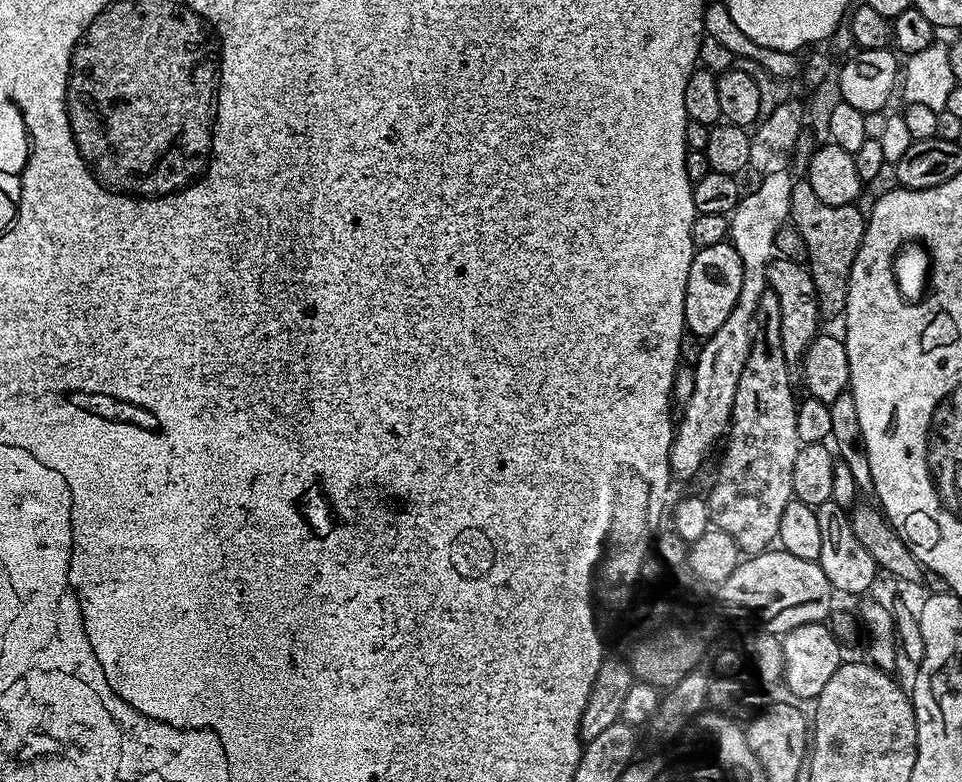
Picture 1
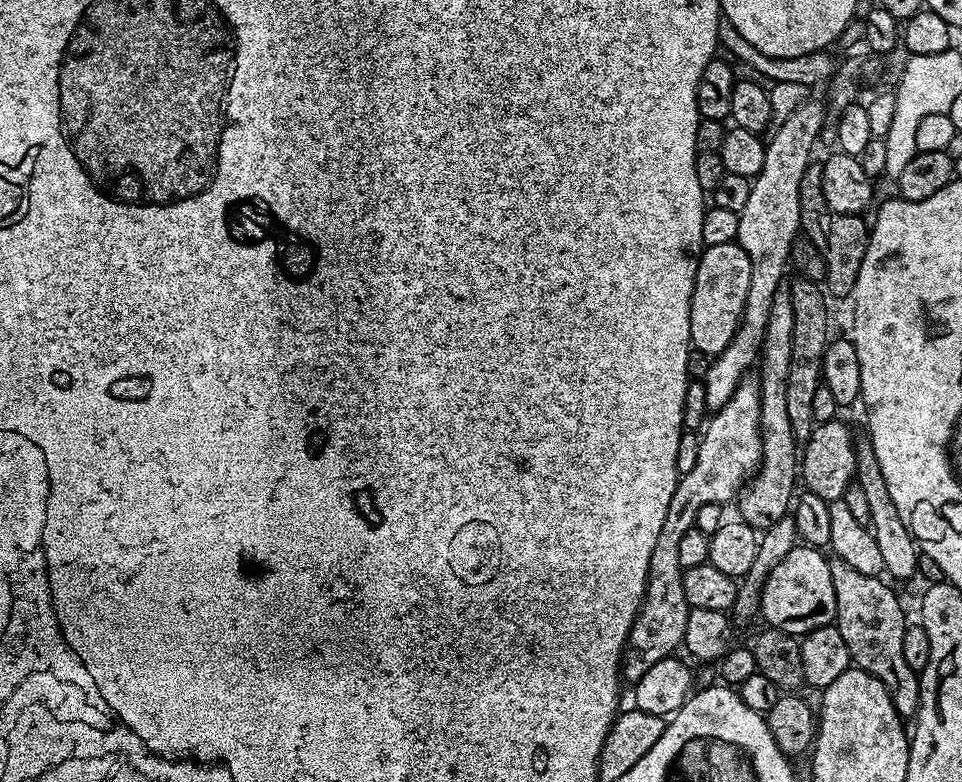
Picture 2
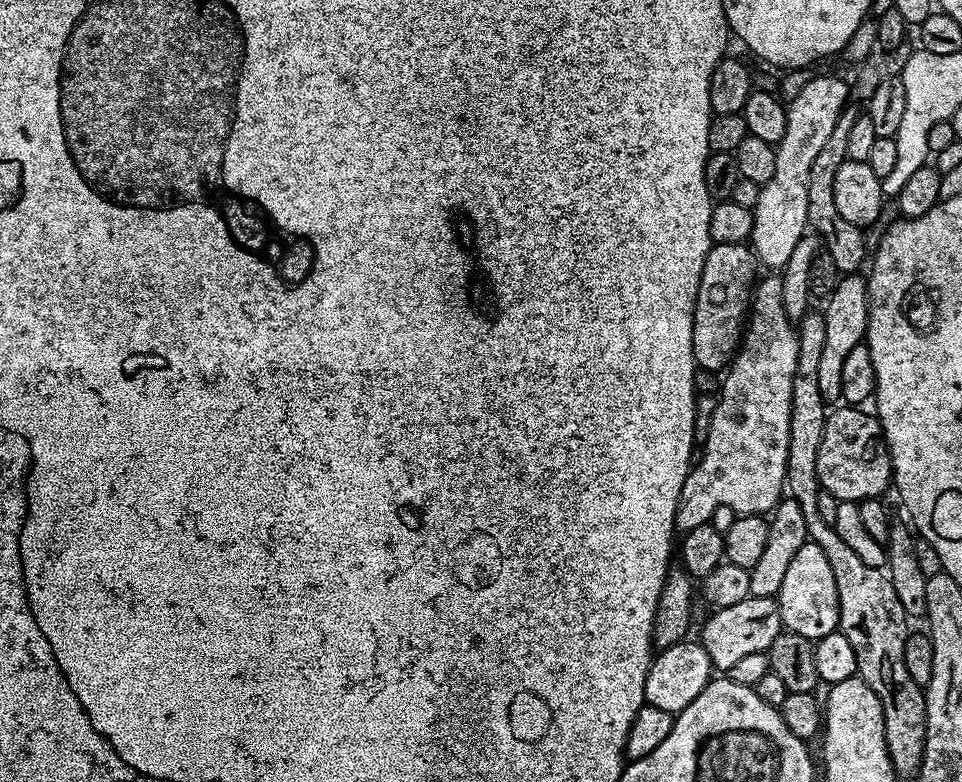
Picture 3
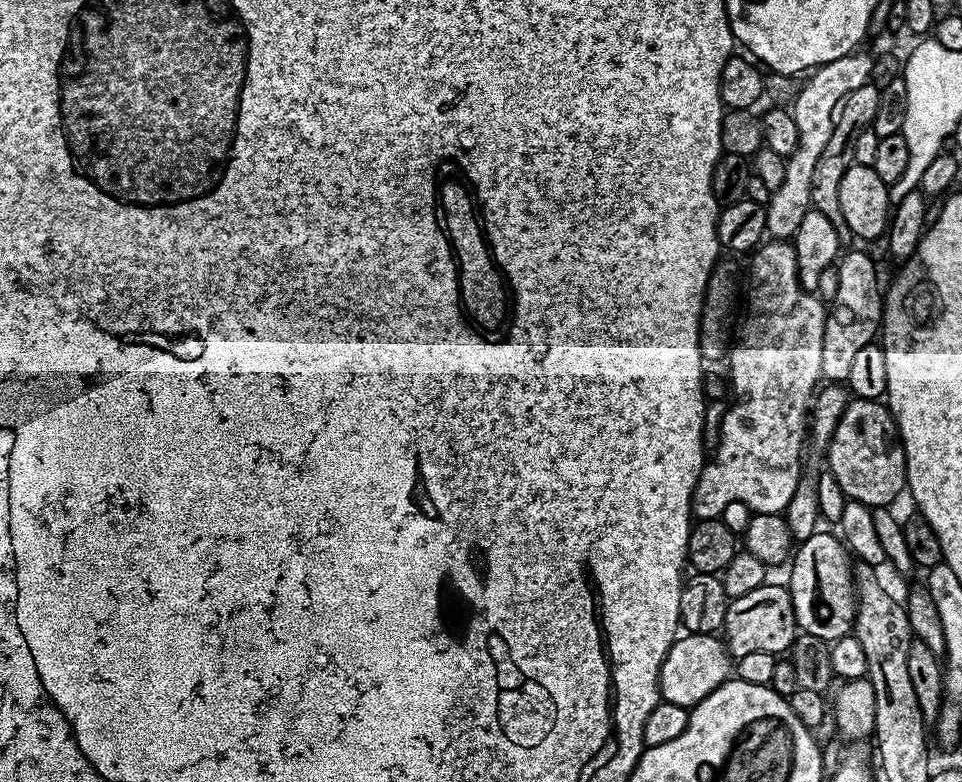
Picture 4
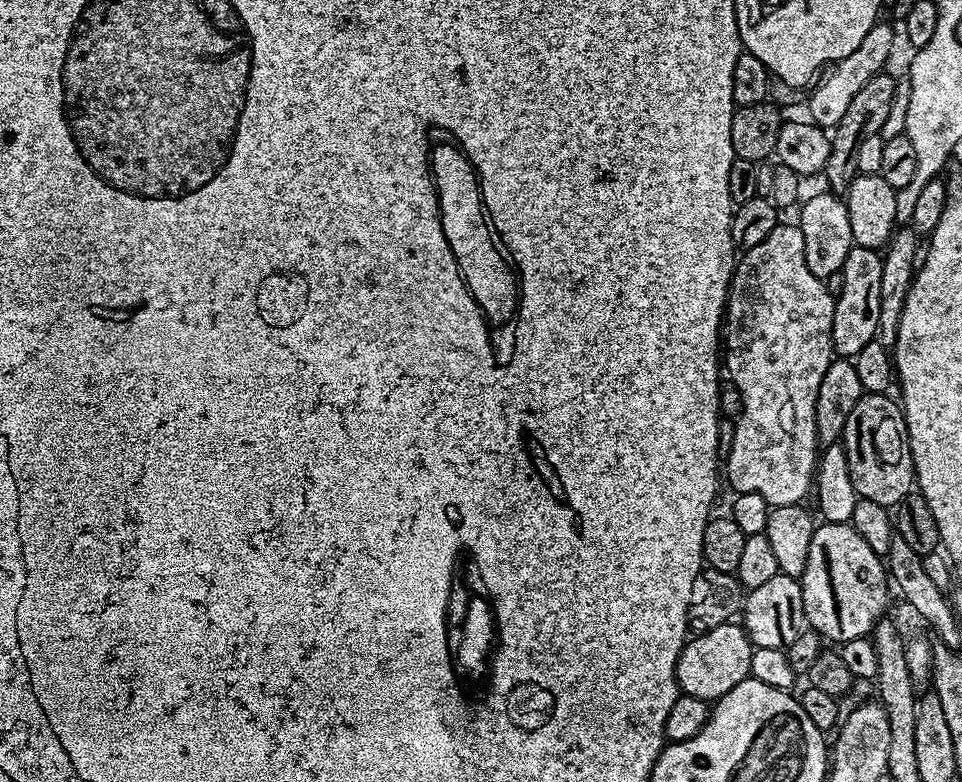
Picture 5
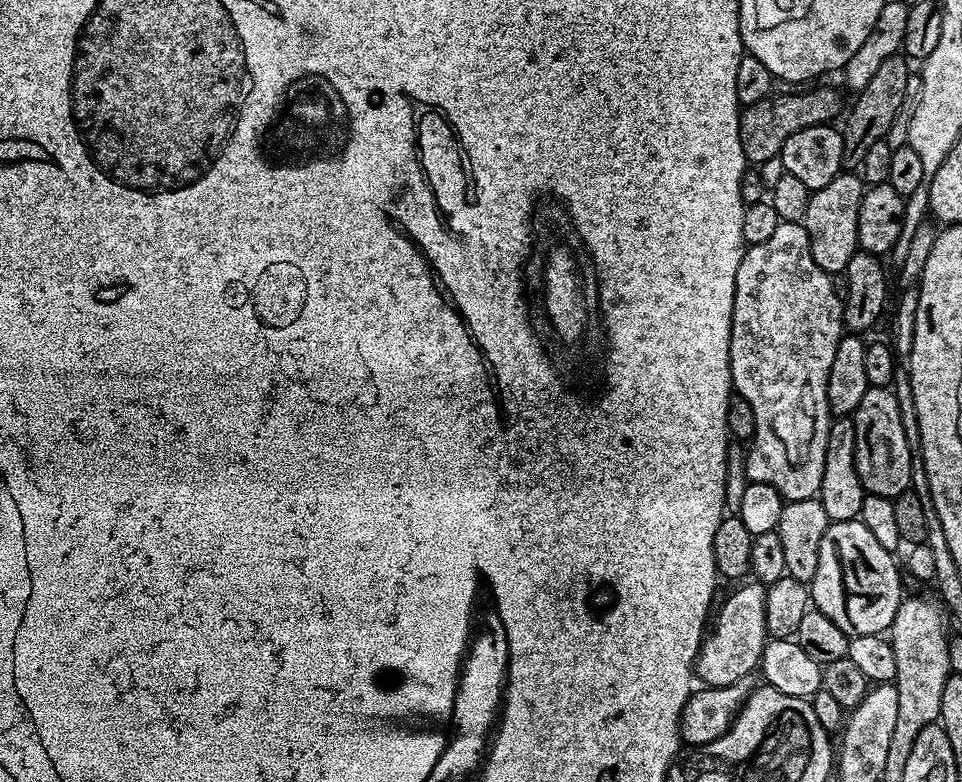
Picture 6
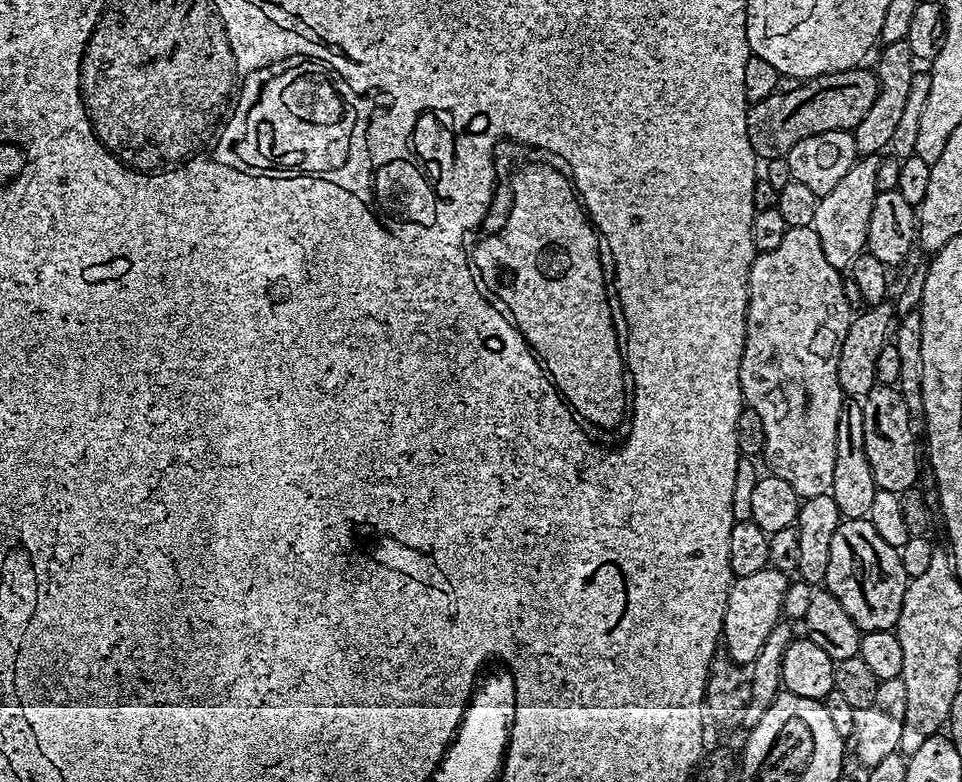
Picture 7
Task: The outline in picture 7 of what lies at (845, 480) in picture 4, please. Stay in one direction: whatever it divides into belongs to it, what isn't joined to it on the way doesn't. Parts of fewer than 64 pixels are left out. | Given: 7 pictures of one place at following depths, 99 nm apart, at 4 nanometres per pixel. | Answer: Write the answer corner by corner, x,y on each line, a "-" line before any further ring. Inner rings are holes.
876,384
868,394
863,397
862,405
865,418
865,450
866,459
870,464
870,471
873,475
877,489
882,492
905,492
908,488
917,487
916,475
922,468
922,460
916,457
918,452
918,436
912,433
912,416
908,413
908,400
900,393
899,387
891,384

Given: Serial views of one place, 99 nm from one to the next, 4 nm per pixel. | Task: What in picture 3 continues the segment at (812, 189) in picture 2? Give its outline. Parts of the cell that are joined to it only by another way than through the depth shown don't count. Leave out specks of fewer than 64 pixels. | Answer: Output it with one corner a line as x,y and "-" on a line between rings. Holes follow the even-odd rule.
852,106
845,107
840,113
838,122
826,138
822,150
814,157
810,165
810,182
806,190
806,202
808,203
808,223
811,231
820,237
823,251
834,258
834,263
840,274
856,274
861,271
860,263
865,263
866,249
864,246
864,233
861,228
854,226
854,222
846,222
842,214
838,214
838,206
834,203
834,174
838,174
838,166
848,159
846,154
846,142
850,138
850,130
854,127
858,112

